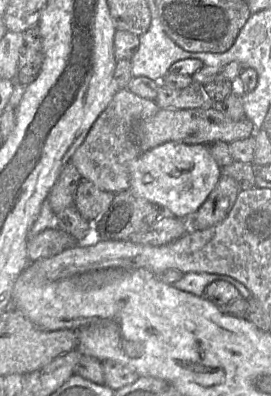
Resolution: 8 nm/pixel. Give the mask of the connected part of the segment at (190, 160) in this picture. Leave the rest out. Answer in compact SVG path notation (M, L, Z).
M165 142L142 152L130 163L129 174L129 191L158 206L164 215L180 219L193 218L222 175L207 145L179 142Z

